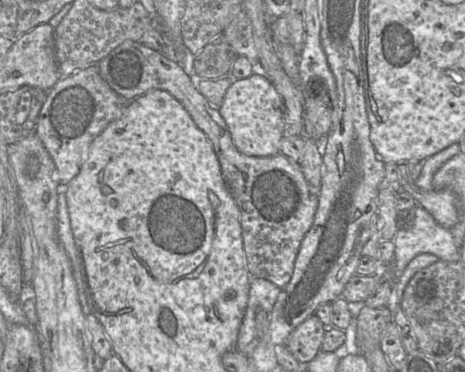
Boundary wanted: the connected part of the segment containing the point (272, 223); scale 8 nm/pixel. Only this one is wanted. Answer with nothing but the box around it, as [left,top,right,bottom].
[96,40,318,288]

